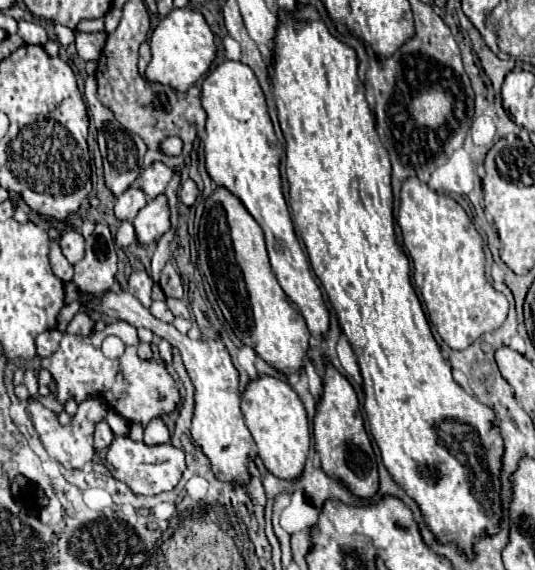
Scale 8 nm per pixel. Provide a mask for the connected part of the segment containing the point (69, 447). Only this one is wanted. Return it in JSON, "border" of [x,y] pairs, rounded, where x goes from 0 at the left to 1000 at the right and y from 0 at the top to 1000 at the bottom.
{"border":[[[62,696],[50,700],[50,725],[54,725],[62,749],[73,763],[84,791],[92,795],[92,802],[110,809],[121,823],[151,823],[159,812],[166,812],[174,805],[174,798],[178,798],[174,753],[178,753],[178,742],[200,728],[200,714],[196,714],[196,707],[189,707],[189,700],[159,700],[159,707],[148,707],[148,718],[129,746],[114,746],[107,735],[107,725],[88,718]]]}

